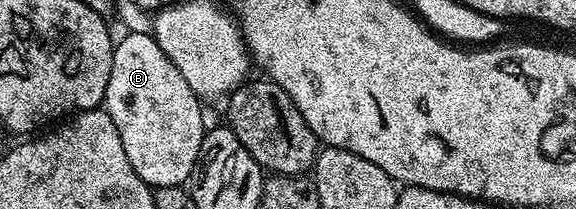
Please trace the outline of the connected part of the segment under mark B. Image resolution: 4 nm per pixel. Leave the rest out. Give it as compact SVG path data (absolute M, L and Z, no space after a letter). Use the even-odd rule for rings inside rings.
M125 32L123 36L112 47L110 83L106 83L102 108L118 127L130 167L147 185L153 190L184 185L192 176L206 132L205 106L152 33Z

